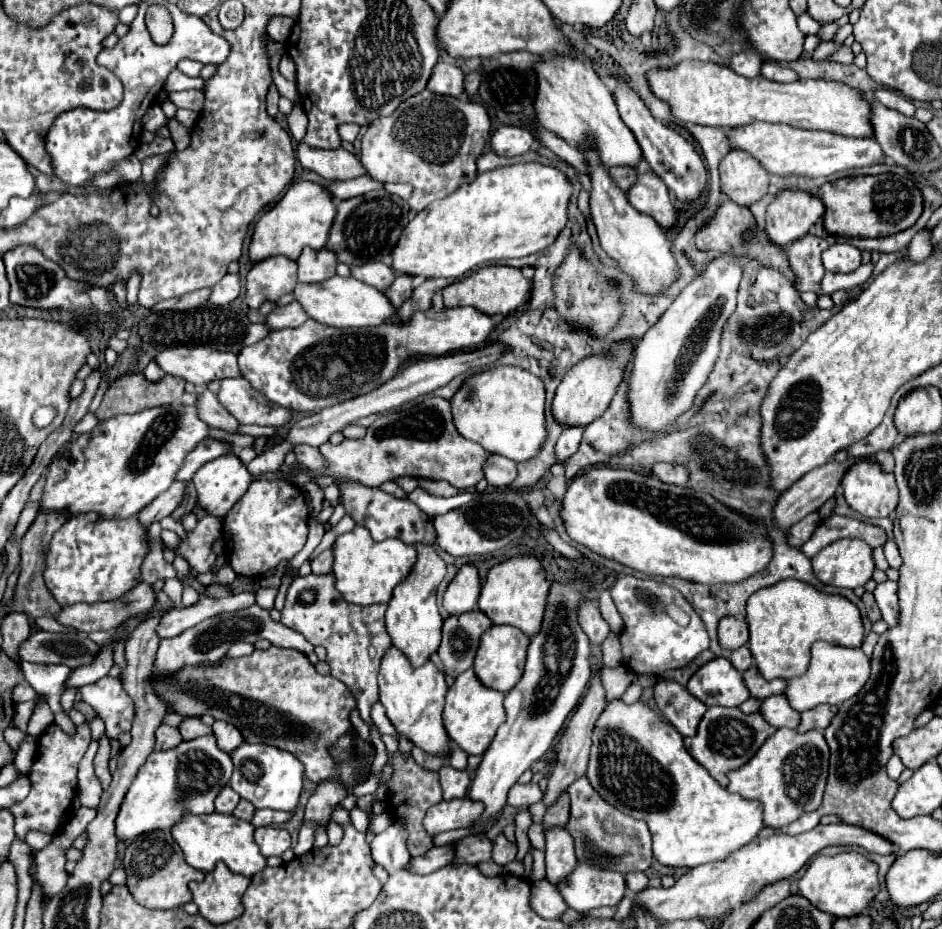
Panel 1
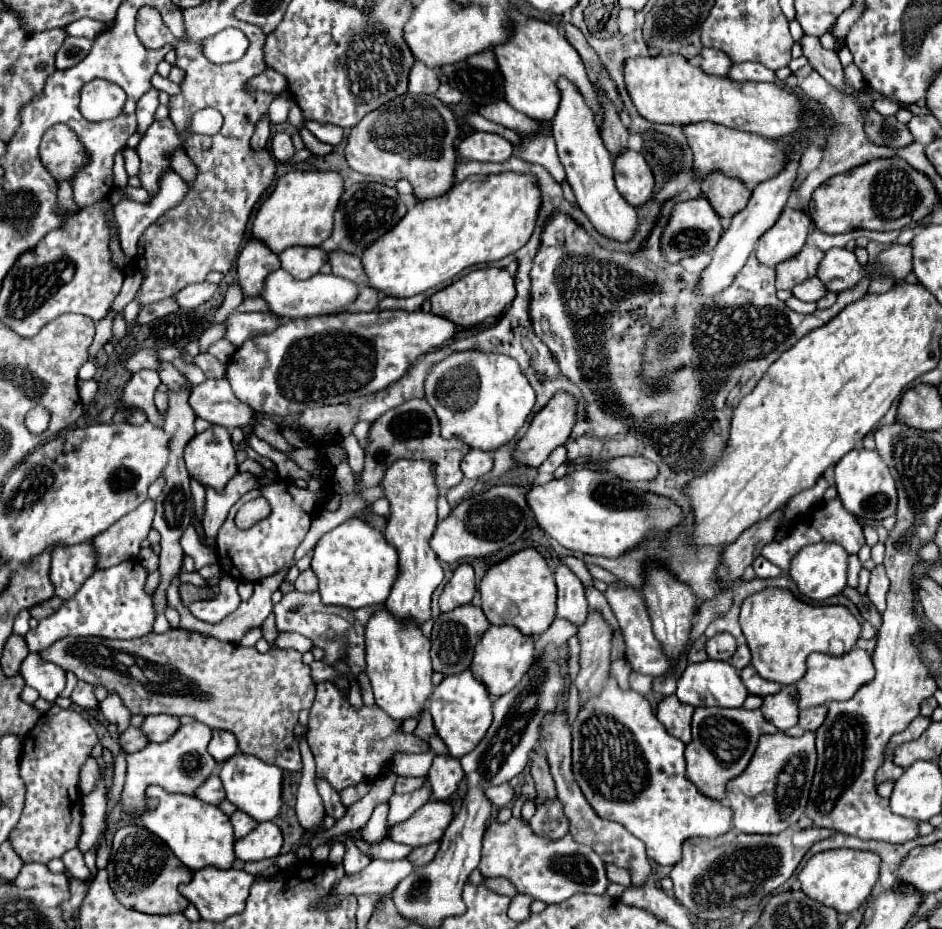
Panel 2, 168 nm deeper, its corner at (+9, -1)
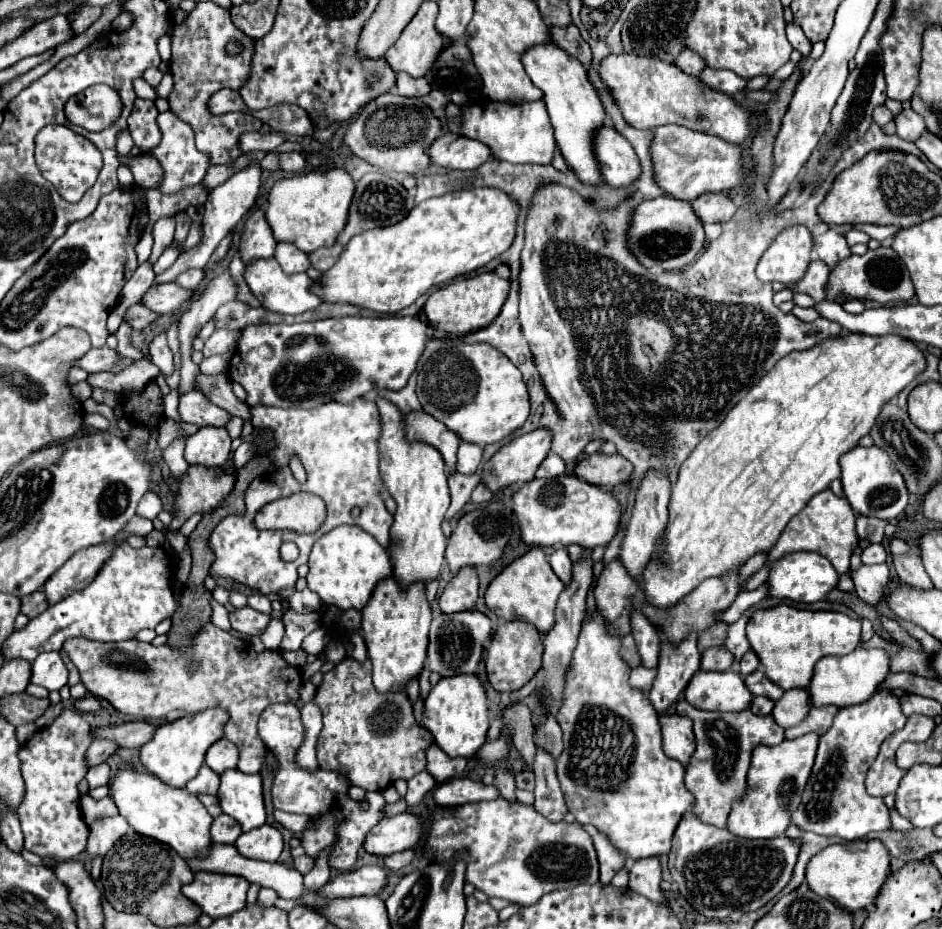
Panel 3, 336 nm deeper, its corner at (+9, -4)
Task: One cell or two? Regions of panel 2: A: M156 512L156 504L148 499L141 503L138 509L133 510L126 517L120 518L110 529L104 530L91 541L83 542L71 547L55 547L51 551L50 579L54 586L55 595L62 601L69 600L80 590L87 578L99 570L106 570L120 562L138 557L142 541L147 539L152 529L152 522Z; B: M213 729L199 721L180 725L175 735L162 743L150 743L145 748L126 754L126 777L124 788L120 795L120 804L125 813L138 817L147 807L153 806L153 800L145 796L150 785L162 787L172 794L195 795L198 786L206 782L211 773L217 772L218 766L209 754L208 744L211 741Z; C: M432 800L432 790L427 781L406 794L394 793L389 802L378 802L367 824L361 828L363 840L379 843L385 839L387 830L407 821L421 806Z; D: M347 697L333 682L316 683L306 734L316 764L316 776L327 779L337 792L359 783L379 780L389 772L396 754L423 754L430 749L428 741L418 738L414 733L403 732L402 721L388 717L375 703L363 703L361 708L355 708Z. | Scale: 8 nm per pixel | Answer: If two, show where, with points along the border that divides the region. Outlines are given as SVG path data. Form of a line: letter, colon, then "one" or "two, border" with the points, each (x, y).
A: two, border (91, 541), (91, 547), (96, 555), (96, 570)
B: one
C: two, border (388, 802), (387, 816), (387, 829)
D: one

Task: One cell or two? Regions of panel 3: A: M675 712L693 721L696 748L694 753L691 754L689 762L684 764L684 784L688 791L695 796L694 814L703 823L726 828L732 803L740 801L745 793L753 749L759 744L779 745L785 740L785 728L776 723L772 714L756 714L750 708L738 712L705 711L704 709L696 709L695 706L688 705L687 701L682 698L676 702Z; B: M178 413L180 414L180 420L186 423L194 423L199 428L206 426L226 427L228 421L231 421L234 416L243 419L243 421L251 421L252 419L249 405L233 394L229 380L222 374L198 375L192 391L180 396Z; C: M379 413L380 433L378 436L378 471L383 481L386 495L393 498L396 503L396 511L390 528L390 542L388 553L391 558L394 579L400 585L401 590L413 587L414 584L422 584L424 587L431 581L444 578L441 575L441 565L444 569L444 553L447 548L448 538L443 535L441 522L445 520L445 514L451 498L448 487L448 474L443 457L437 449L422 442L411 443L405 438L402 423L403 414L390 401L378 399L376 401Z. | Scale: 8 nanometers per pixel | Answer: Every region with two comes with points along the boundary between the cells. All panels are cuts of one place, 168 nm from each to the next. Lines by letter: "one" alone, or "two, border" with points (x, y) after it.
A: one
B: two, border (194, 388), (198, 388), (212, 402), (224, 408), (233, 416)
C: one

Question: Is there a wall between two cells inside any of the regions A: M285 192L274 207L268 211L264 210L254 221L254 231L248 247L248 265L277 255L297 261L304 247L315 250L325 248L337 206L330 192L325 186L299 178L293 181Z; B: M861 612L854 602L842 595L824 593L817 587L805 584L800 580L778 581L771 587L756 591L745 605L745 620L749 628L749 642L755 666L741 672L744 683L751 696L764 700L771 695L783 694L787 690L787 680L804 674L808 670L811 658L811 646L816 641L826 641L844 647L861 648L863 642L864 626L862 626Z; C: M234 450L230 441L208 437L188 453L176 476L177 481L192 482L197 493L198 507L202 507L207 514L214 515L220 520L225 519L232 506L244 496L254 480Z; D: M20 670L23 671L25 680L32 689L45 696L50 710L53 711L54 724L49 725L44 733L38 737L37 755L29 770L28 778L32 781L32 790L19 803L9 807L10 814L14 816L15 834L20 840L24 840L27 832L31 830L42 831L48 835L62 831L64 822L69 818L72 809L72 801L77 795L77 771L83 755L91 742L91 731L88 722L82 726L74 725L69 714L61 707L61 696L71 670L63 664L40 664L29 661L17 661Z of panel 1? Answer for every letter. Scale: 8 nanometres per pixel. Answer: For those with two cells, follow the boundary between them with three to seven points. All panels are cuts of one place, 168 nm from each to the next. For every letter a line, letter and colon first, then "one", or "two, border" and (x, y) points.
A: one
B: two, border (754, 666), (767, 679), (778, 677), (786, 680)
C: two, border (233, 453), (224, 453), (208, 460), (193, 475), (191, 481)
D: two, border (54, 724), (57, 724), (69, 735), (76, 730), (77, 726)

